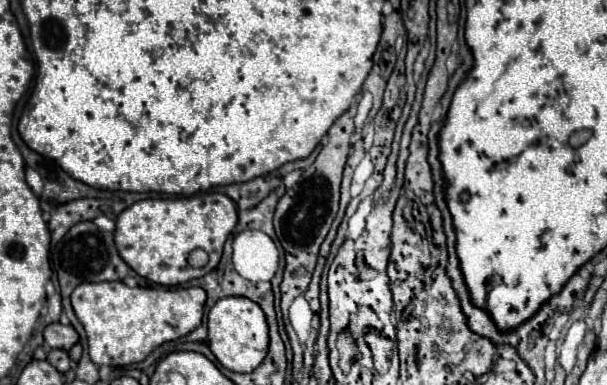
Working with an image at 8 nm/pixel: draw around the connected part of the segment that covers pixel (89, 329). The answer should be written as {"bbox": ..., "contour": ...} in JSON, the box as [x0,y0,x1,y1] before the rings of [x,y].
{"bbox":[71,282,205,366],"contour":[[[83,282],[71,294],[75,316],[89,340],[89,356],[97,366],[127,366],[145,360],[157,346],[183,338],[201,324],[205,290],[191,288],[129,288],[123,282]]]}

